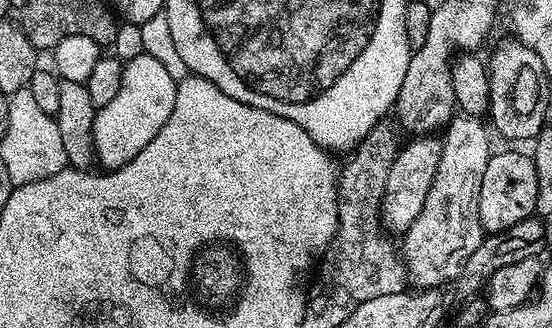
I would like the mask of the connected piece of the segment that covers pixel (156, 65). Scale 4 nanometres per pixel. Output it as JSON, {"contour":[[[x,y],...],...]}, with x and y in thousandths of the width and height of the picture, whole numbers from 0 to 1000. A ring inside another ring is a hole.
{"contour":[[[257,162],[241,183],[226,192],[223,216],[223,259],[216,259],[216,284],[208,284],[207,302],[176,329],[176,354],[168,372],[168,470],[178,500],[185,497],[185,512],[210,515],[230,503],[252,466],[259,466],[259,451],[274,433],[274,418],[303,381],[303,357],[310,357],[310,332],[317,332],[317,284],[322,250],[313,244],[303,207],[290,186],[281,186],[279,174]]]}

